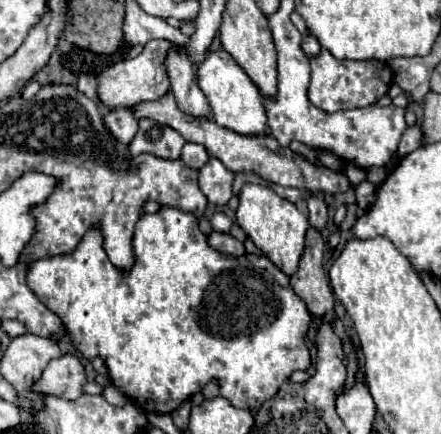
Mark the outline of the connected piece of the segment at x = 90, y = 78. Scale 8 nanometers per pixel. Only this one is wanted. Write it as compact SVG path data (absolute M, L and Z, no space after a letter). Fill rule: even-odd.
M81 74L81 76L78 76L77 88L79 88L85 96L89 96L91 100L97 102L97 96L95 96L97 82L95 82L95 76L93 76L93 74Z

